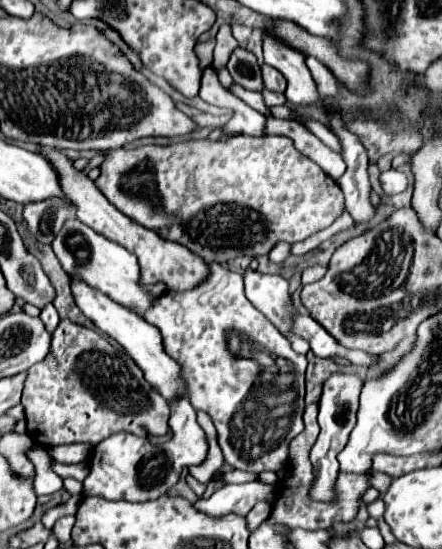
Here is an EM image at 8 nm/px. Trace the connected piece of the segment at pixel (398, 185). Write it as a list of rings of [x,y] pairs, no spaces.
[[[390,169],[390,171],[384,171],[380,175],[380,185],[384,189],[384,193],[388,195],[394,195],[394,193],[402,193],[408,185],[408,179],[404,173],[396,171],[396,169]]]

